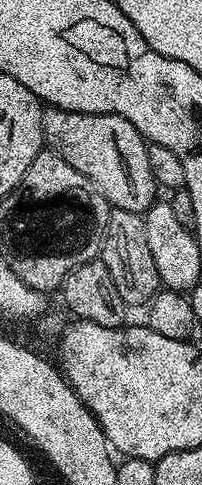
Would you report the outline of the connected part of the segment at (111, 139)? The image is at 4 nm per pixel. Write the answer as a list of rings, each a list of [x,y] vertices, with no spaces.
[[[48,107],[44,110],[42,131],[45,146],[66,159],[74,171],[86,175],[86,179],[90,179],[90,183],[108,200],[112,209],[125,209],[142,215],[158,200],[158,186],[154,175],[150,175],[149,142],[126,119],[113,113],[68,113],[65,109]]]

